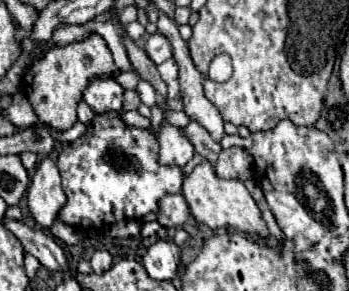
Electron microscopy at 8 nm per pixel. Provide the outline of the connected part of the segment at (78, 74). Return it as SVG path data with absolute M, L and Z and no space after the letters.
M91 34L83 42L71 42L65 46L49 48L39 60L35 60L25 73L22 91L35 108L39 120L61 132L69 130L77 122L77 104L81 102L83 90L91 76L111 76L115 72L113 56L99 34Z

